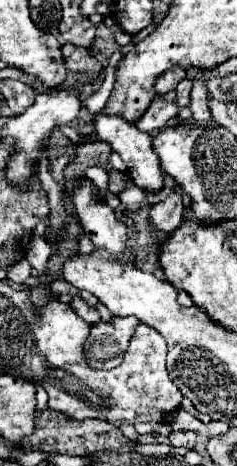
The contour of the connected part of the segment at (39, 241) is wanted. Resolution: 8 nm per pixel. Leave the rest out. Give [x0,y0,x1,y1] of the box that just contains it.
[25,235,53,273]

